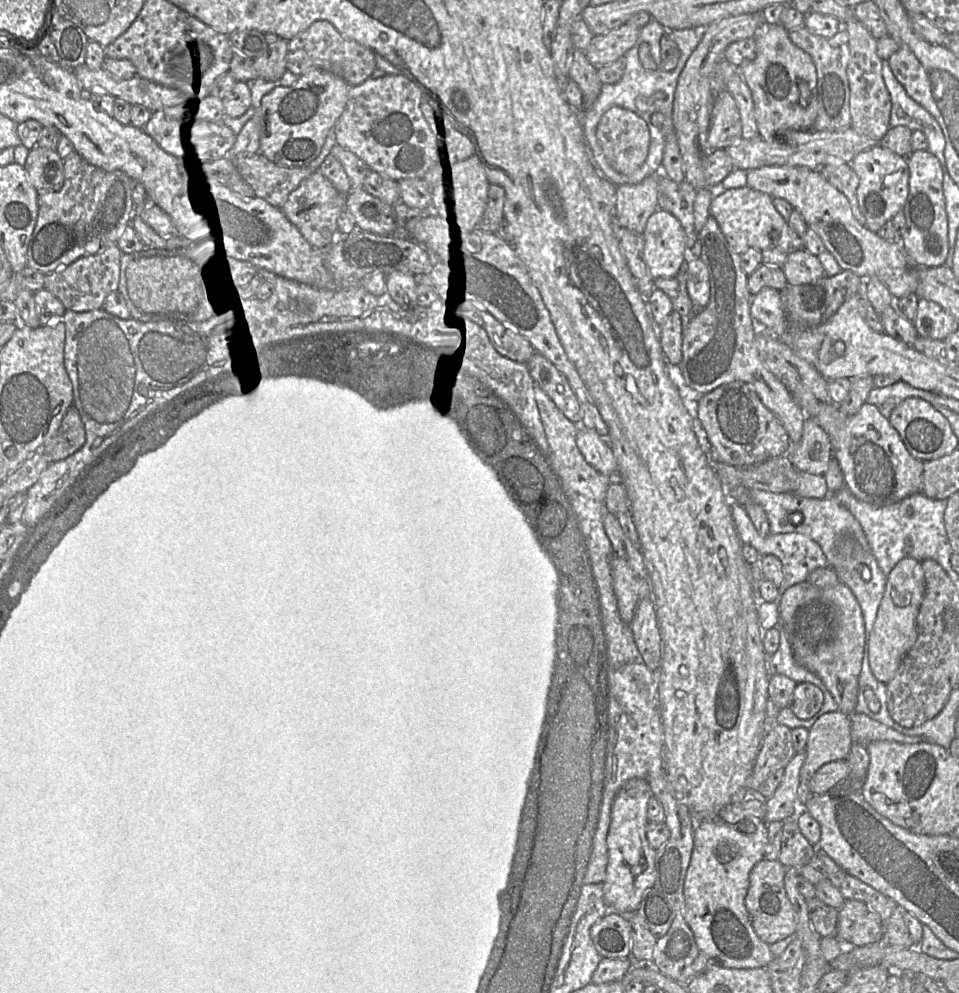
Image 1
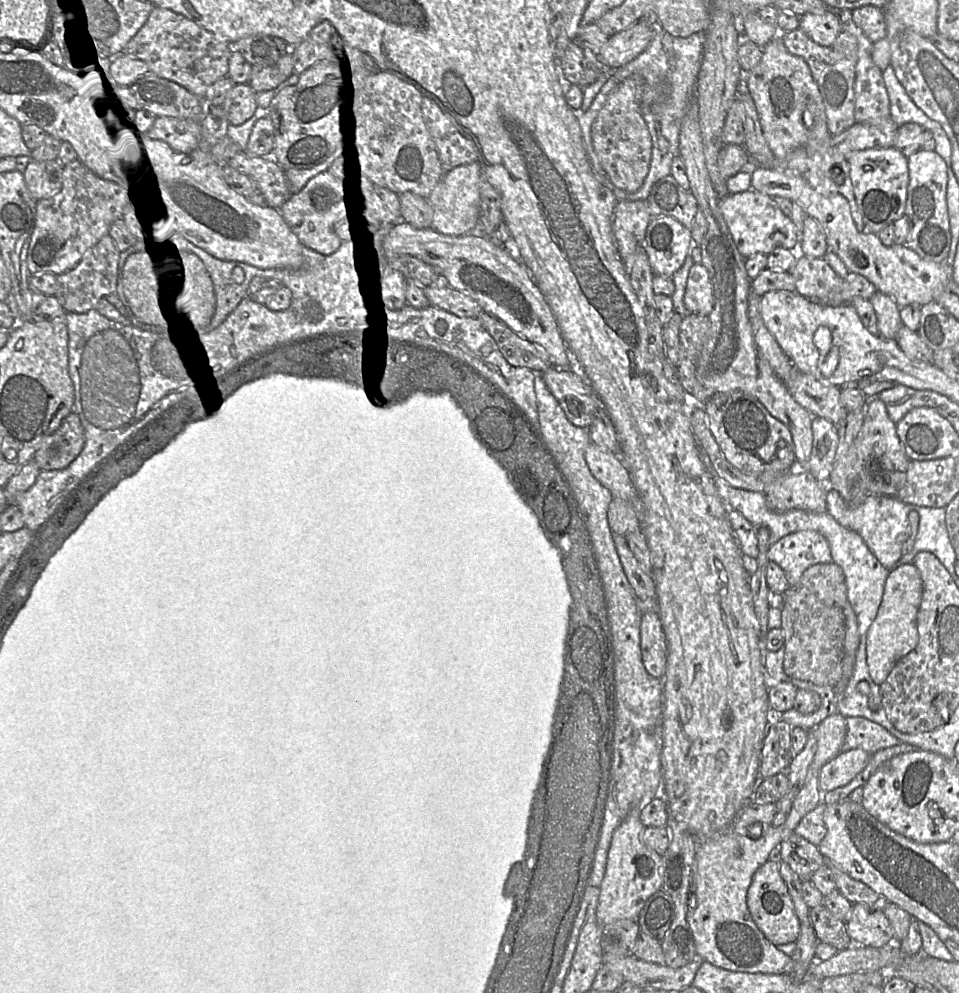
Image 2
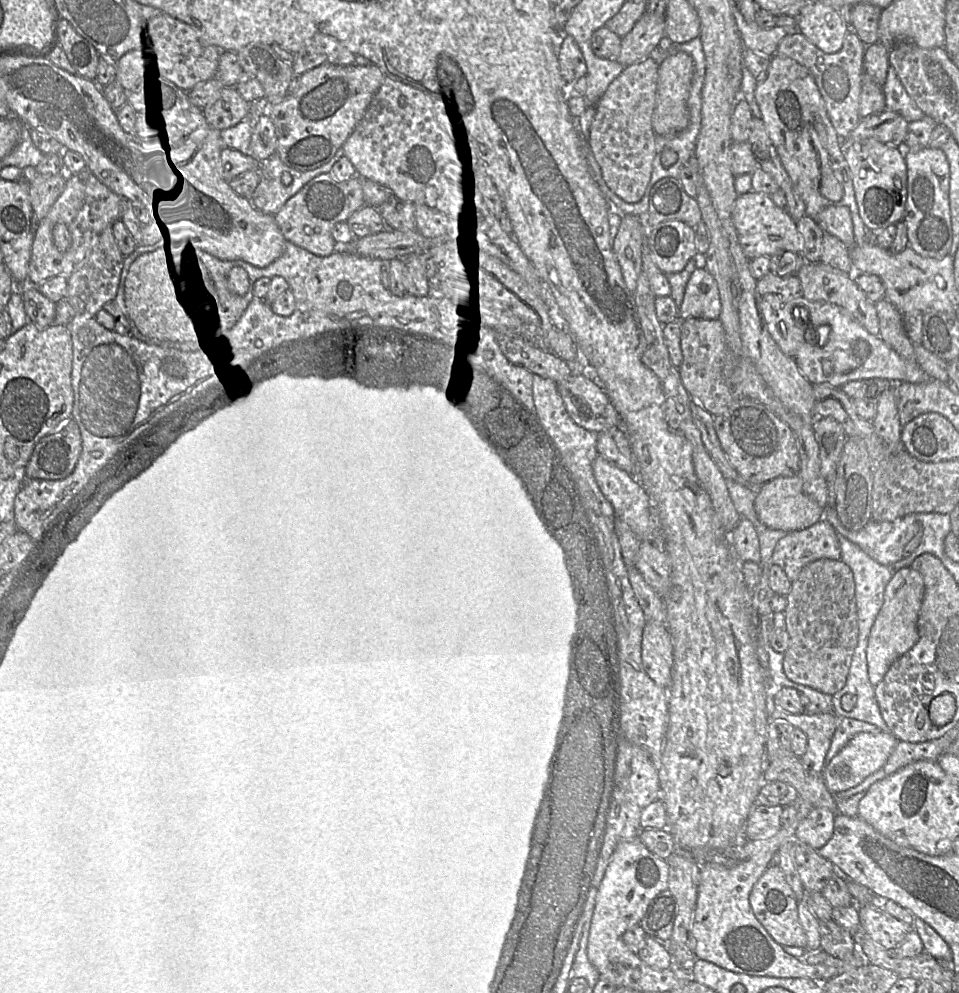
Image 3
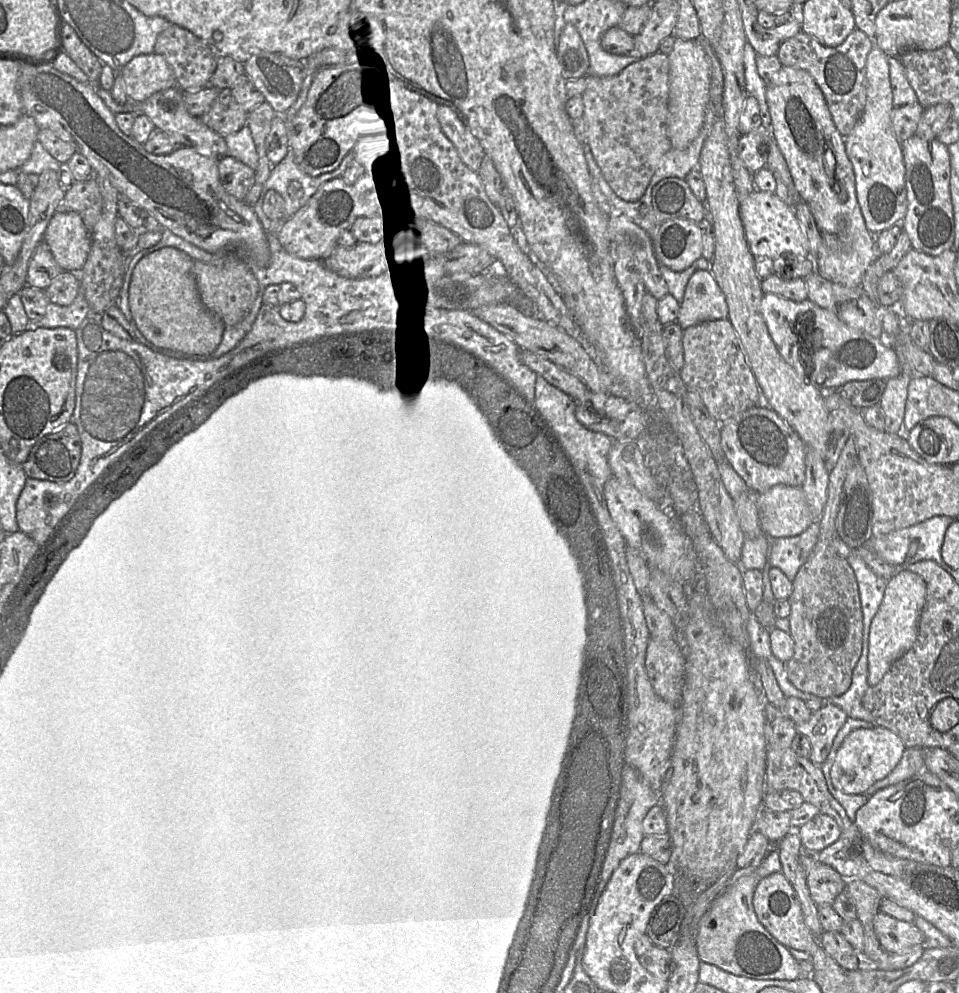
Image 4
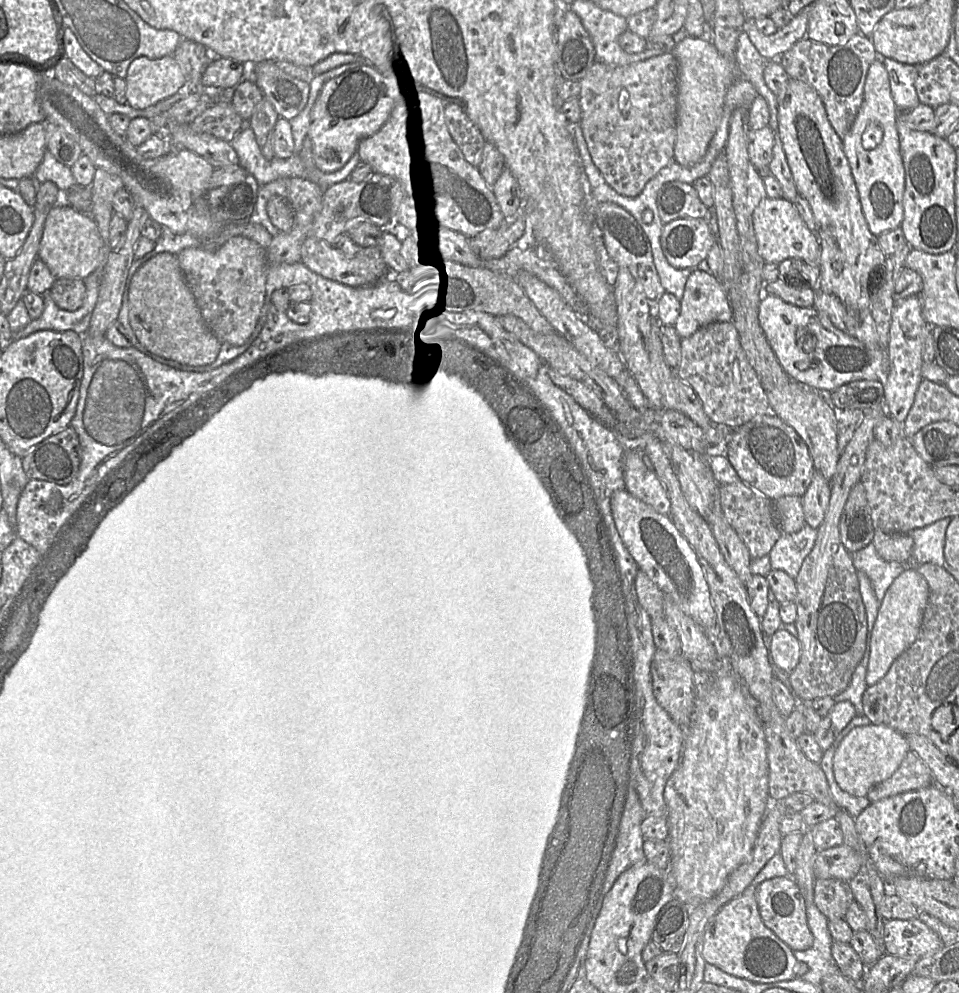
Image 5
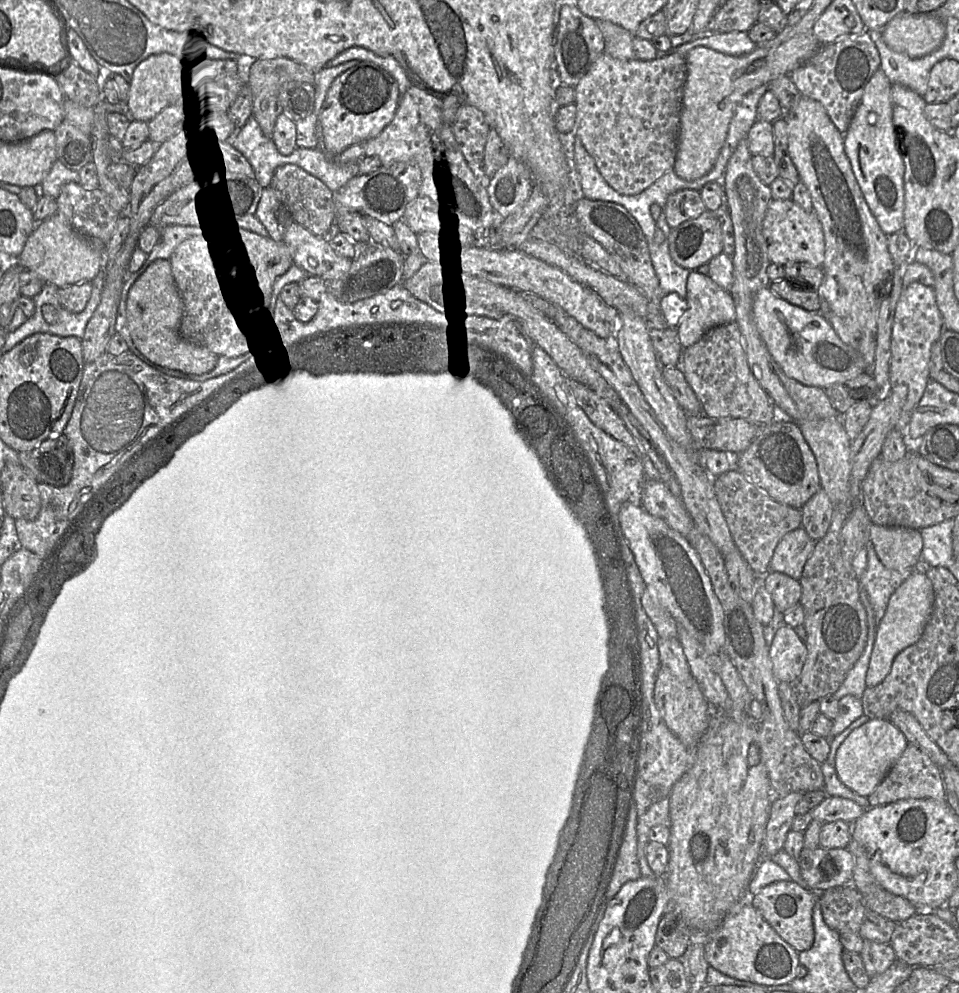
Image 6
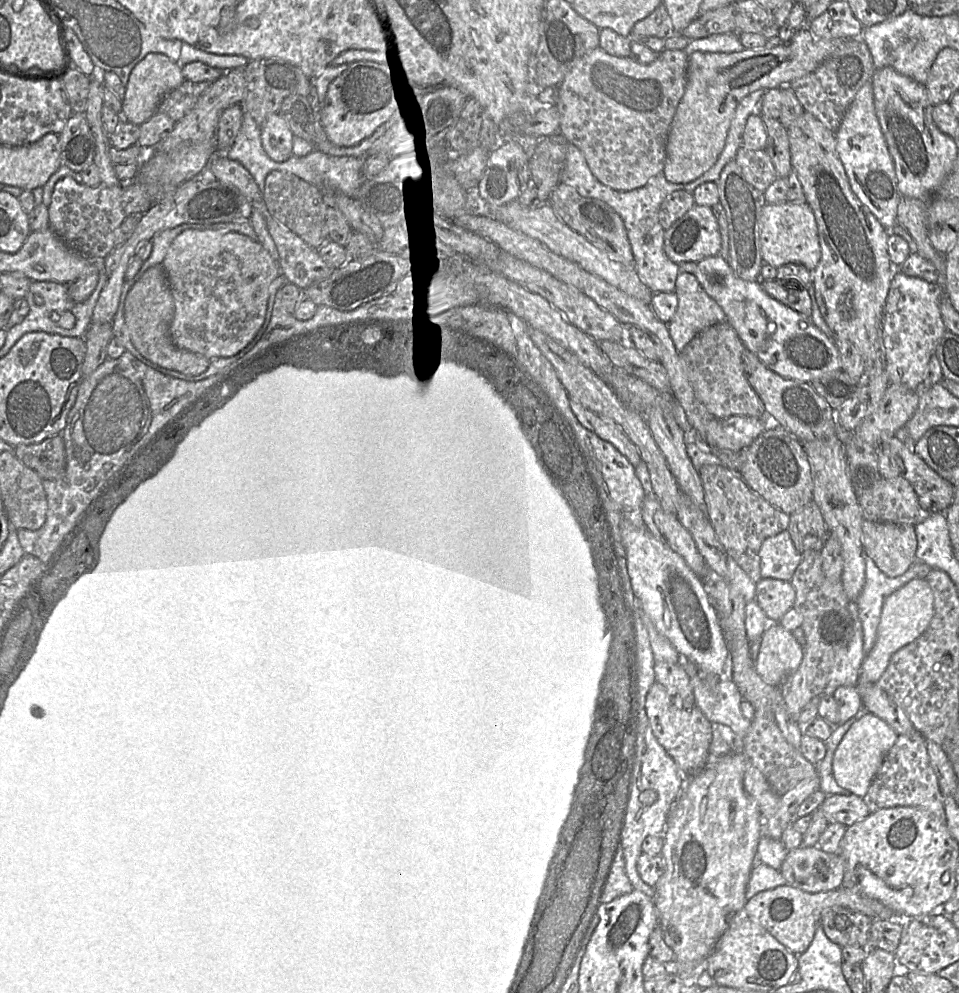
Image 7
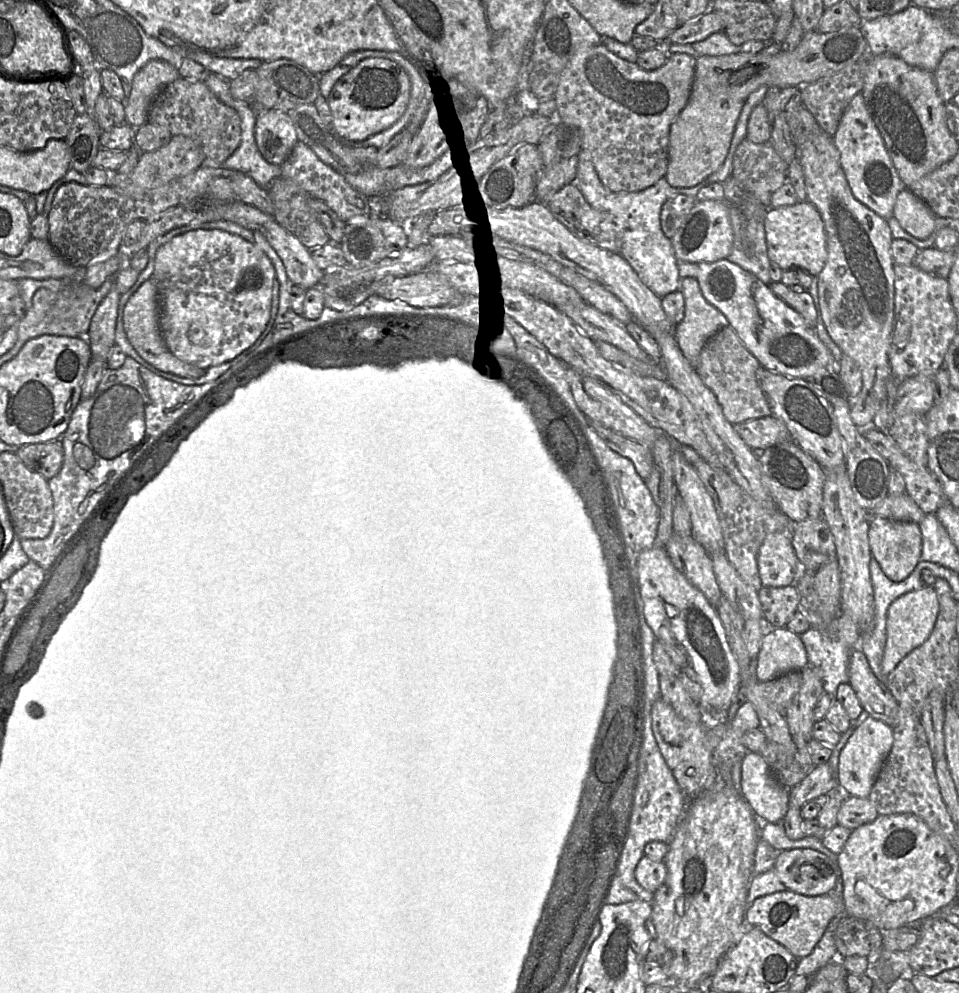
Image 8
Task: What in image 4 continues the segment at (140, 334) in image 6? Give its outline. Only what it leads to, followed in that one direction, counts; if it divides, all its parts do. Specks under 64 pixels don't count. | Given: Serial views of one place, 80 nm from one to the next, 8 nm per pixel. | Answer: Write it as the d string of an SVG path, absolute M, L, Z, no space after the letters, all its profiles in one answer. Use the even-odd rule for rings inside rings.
M173 247L144 256L130 279L128 304L136 328L153 346L206 358L220 344L225 325L203 304L193 264L191 257Z

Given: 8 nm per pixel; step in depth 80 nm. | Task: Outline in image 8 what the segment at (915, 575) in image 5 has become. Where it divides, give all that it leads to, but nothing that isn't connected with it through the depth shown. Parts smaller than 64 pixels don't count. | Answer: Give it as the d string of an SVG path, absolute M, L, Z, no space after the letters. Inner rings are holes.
M932 586L908 592L890 604L886 615L886 644L881 662L883 675L888 675L906 655L928 639L938 613L939 601Z

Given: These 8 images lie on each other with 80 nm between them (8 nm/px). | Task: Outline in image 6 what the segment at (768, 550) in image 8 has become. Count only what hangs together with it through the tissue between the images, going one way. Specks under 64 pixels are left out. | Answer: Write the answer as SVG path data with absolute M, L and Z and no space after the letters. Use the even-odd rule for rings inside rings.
M800 526L783 536L777 544L769 563L769 572L783 573L798 580L812 553L816 541Z

